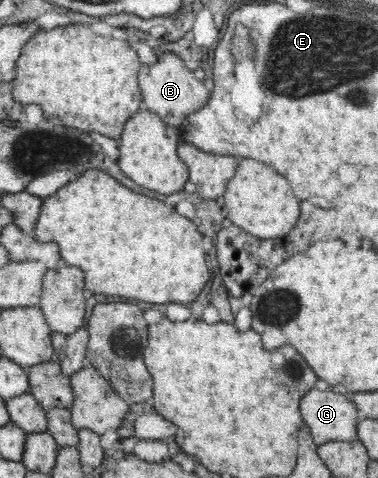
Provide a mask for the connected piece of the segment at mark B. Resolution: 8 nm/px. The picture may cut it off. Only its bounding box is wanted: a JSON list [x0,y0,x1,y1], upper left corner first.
[138,51,210,128]

